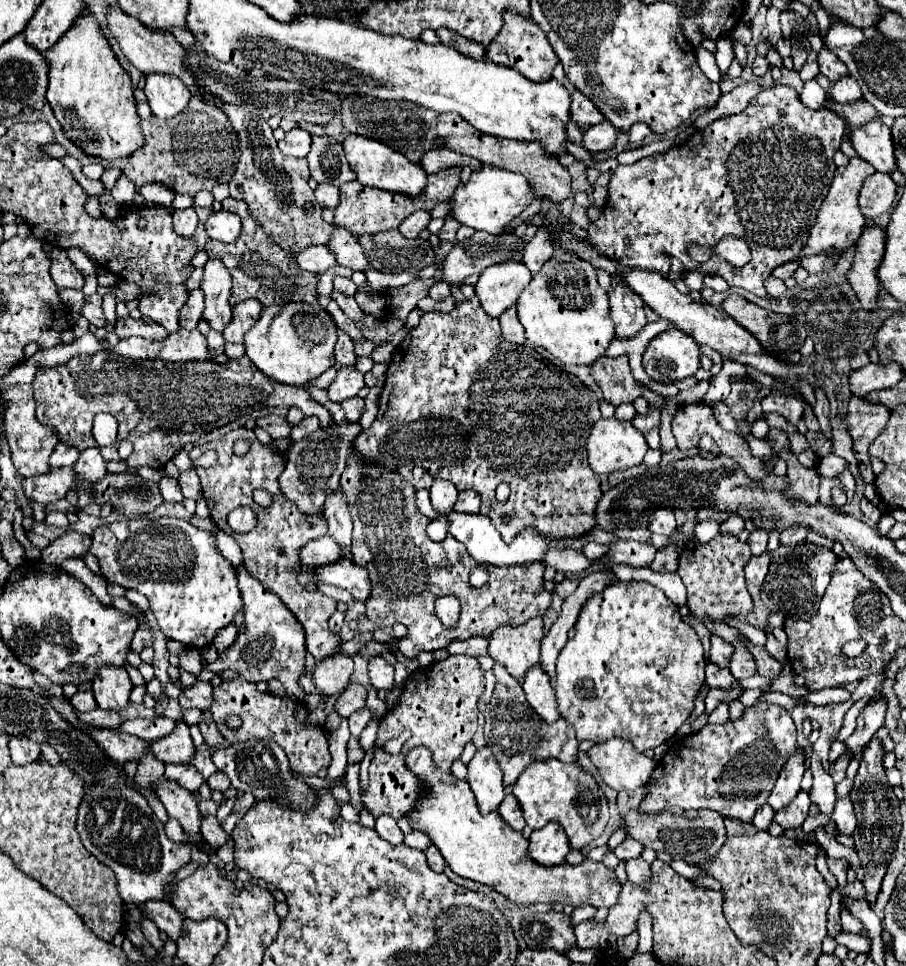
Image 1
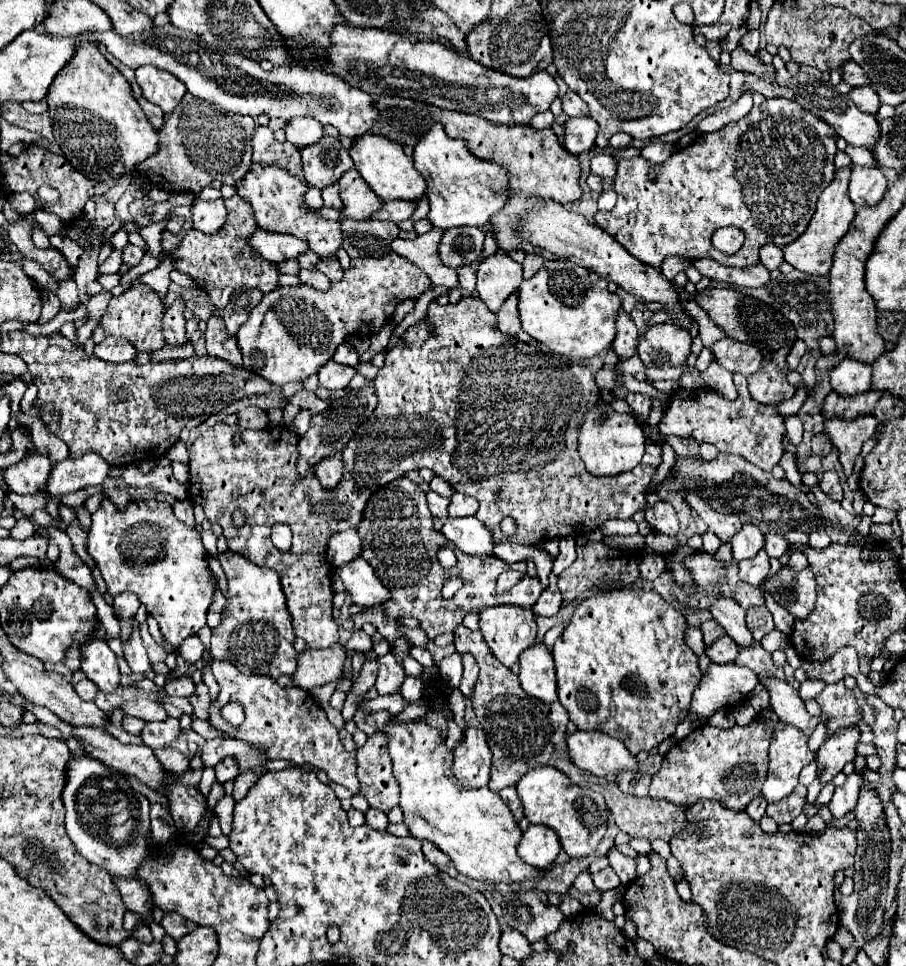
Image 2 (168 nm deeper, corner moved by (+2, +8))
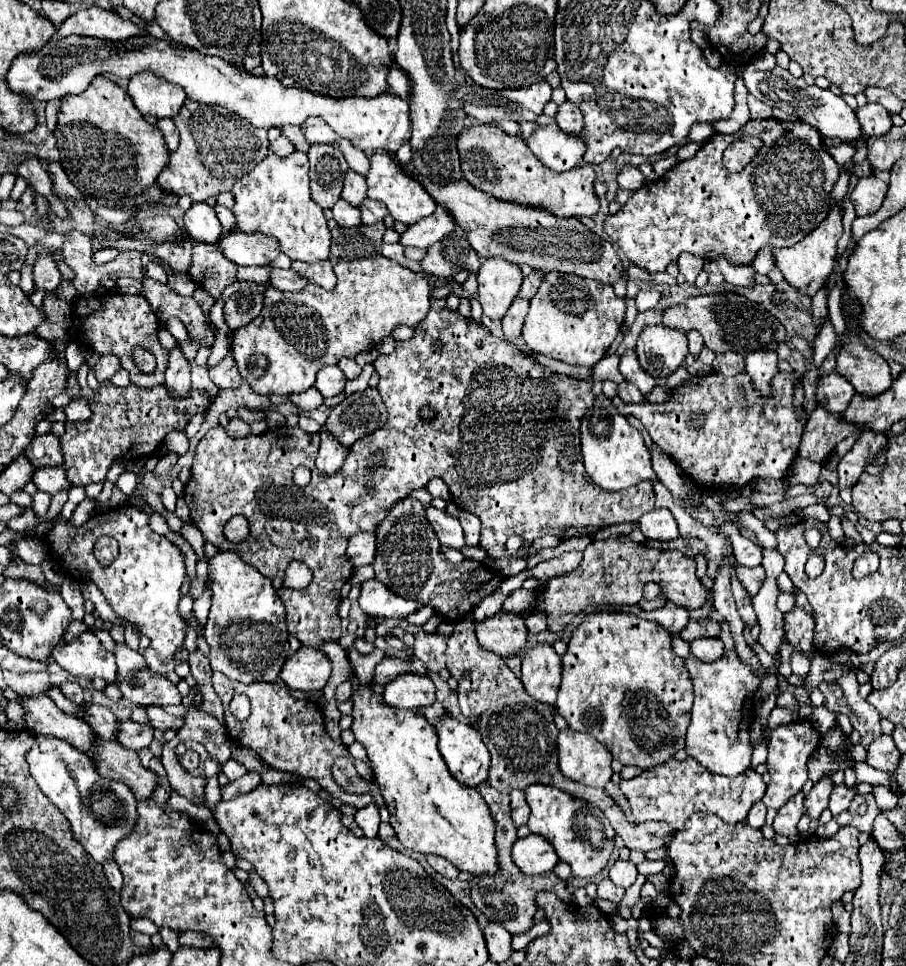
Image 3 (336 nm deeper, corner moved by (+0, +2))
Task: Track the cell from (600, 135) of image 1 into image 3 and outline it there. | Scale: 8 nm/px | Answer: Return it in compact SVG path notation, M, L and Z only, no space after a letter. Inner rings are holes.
M555 122L539 126L525 140L529 150L551 170L567 172L583 160L585 144L579 136L565 134Z

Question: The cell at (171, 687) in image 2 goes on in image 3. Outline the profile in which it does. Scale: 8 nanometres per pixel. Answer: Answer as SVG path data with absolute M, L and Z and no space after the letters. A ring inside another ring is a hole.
M139 670L131 674L129 678L117 676L117 686L133 704L139 706L171 706L181 704L181 694L173 682L169 682L165 676L147 670Z

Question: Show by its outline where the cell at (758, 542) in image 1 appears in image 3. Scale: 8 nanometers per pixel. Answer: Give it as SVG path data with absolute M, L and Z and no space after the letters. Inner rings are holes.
M731 522L723 524L721 530L725 534L731 536L731 542L733 542L733 554L735 554L735 560L739 566L745 566L745 568L753 568L753 566L759 566L761 564L761 550L759 546L755 546L753 542L749 542L747 538L743 538L739 534L739 528Z

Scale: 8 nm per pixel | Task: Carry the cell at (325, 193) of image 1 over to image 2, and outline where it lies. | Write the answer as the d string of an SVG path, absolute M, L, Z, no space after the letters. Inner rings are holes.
M337 184L325 186L323 192L321 192L321 196L323 196L323 206L331 206L331 208L341 210L343 204L341 204L341 198L339 198L339 186Z

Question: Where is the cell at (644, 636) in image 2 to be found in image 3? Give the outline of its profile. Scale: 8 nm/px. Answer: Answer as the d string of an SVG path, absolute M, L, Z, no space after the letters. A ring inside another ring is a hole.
M597 612L585 616L571 632L563 656L563 680L555 706L571 730L587 732L597 738L623 766L639 766L647 770L669 762L677 750L685 748L685 732L691 722L693 684L683 666L683 658L673 654L671 632L659 622L633 614Z

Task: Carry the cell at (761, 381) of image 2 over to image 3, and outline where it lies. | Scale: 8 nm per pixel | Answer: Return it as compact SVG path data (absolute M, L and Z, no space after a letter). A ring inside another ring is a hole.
M759 350L755 354L745 356L745 370L753 378L757 390L769 398L771 392L771 378L779 372L777 368L777 354L769 350Z

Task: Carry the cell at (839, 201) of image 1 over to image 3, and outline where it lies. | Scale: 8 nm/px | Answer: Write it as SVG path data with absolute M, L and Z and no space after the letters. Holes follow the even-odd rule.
M835 206L829 216L811 232L807 234L807 238L803 238L803 242L791 246L791 248L775 248L773 250L773 260L775 266L783 272L783 278L799 292L807 294L807 296L815 296L817 290L825 284L825 280L829 278L829 274L833 272L833 260L837 254L837 240L843 234L843 224L841 224L843 216L841 210Z

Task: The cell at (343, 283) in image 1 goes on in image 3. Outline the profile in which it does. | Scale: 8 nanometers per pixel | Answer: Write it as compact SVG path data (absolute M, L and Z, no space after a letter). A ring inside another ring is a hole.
M329 260L323 262L315 262L315 264L303 264L303 262L293 262L291 264L293 272L297 272L299 276L307 278L313 284L319 284L325 290L333 290L337 278L333 274L333 266Z

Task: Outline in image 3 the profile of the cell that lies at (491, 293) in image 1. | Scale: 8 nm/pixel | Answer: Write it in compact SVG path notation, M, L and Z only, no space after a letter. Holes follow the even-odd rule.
M491 258L481 264L477 280L477 298L483 306L483 314L491 320L501 320L521 288L523 276L519 266L503 258Z

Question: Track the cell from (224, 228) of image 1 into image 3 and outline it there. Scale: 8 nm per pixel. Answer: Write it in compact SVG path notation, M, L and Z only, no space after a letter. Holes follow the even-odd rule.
M191 204L191 208L185 212L185 224L183 228L189 232L189 236L197 242L215 242L223 228L215 216L215 210L211 206L203 204Z

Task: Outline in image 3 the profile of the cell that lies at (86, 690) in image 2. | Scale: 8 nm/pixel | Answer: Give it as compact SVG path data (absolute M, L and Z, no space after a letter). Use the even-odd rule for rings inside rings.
M67 680L67 682L63 682L61 686L59 686L59 690L63 692L63 696L65 698L69 698L71 702L75 702L75 704L85 704L85 700L83 700L83 688L77 684L77 682L71 682L71 680Z

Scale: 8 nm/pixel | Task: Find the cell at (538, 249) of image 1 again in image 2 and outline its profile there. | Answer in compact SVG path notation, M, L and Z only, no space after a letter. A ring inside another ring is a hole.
M525 254L525 260L523 260L523 276L525 278L531 278L539 268L543 266L543 258L539 254Z

